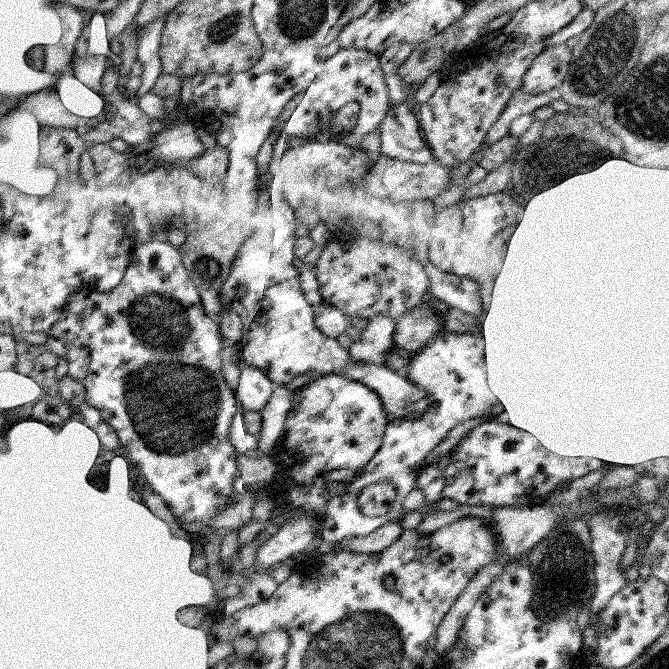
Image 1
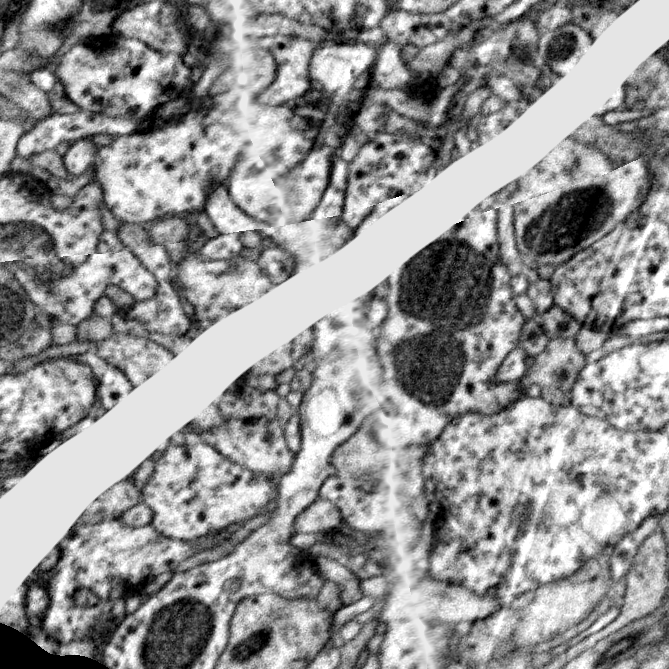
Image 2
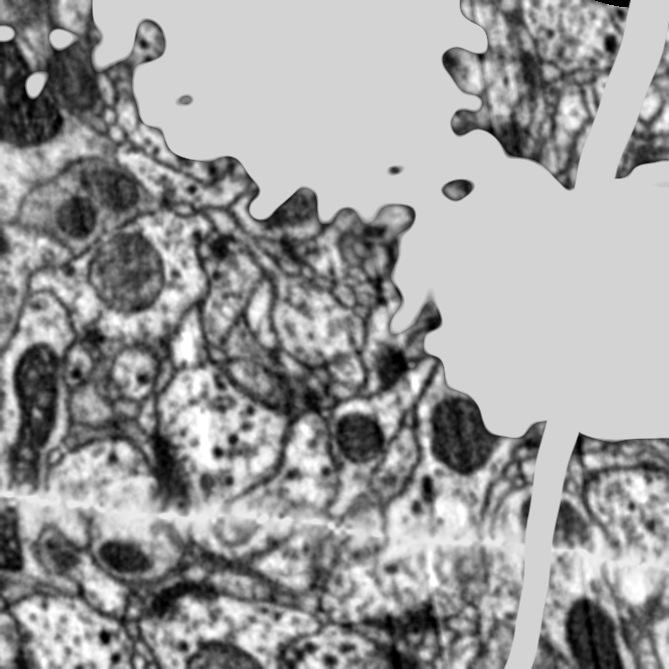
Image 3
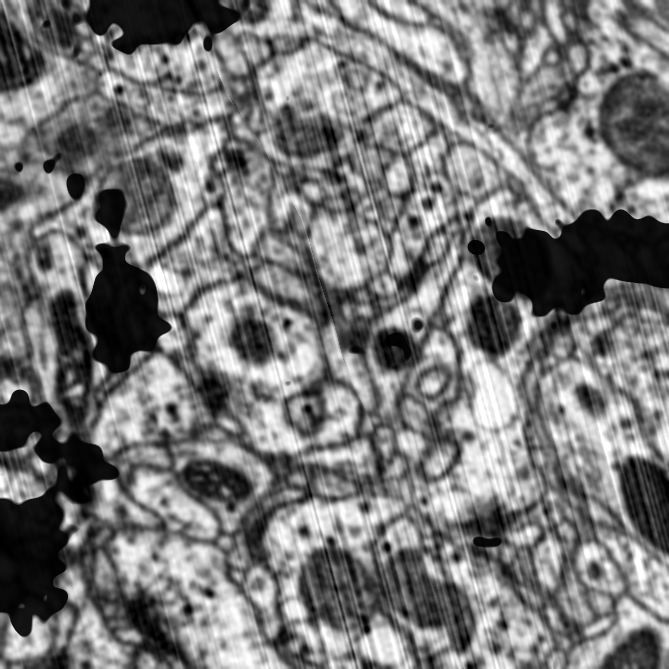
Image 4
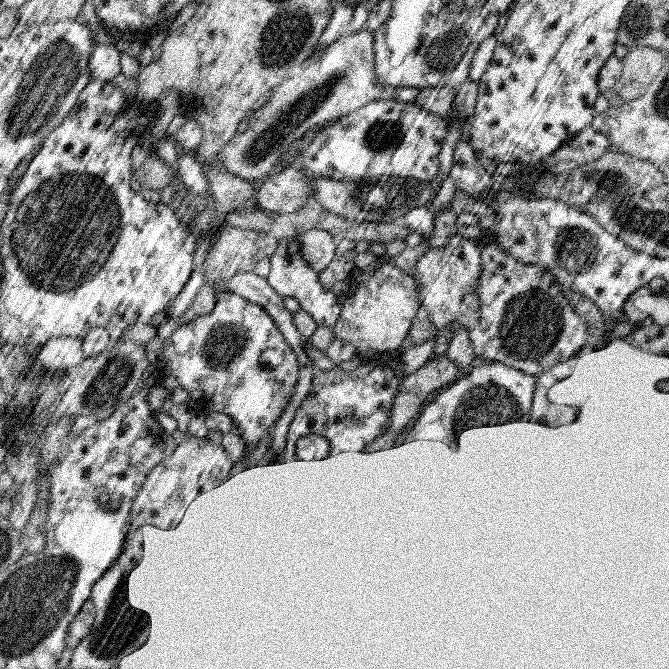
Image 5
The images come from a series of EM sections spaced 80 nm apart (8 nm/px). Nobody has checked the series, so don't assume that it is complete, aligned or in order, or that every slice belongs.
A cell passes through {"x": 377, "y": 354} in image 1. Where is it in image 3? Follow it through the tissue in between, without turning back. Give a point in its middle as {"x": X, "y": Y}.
{"x": 255, "y": 316}

